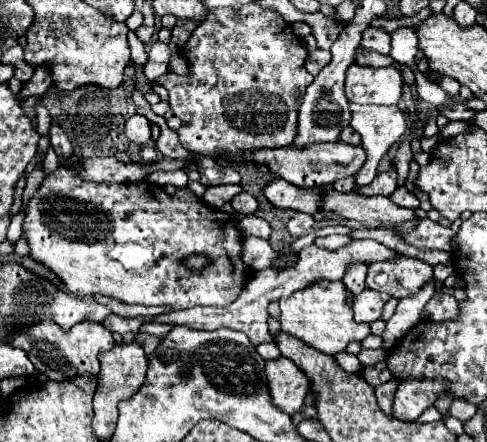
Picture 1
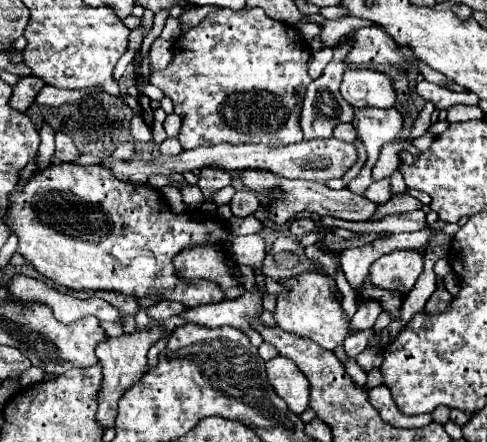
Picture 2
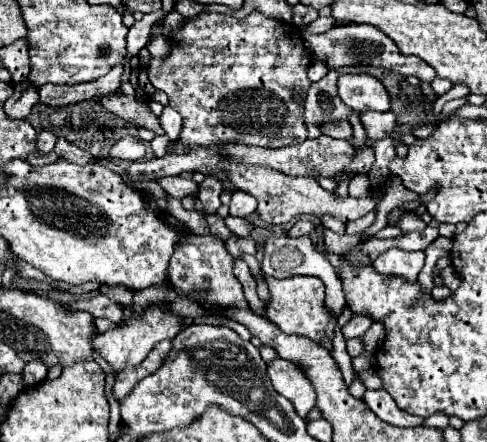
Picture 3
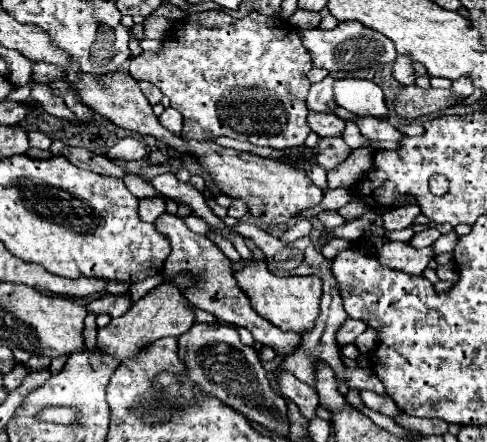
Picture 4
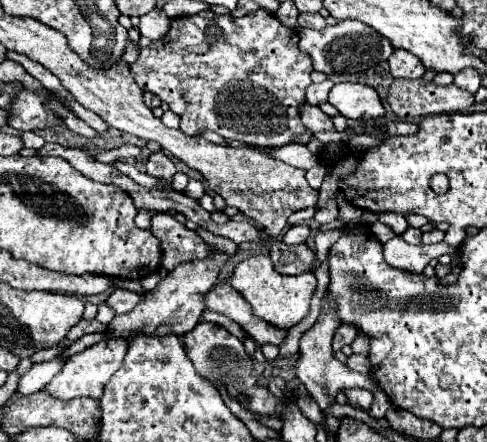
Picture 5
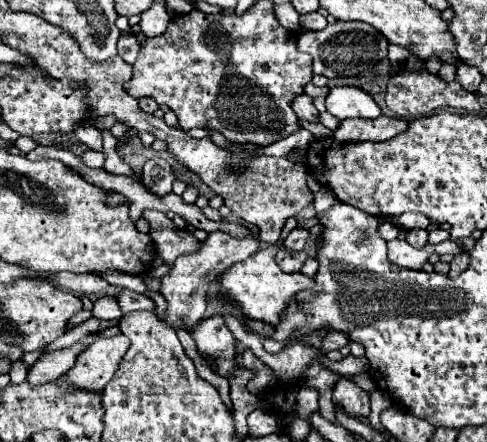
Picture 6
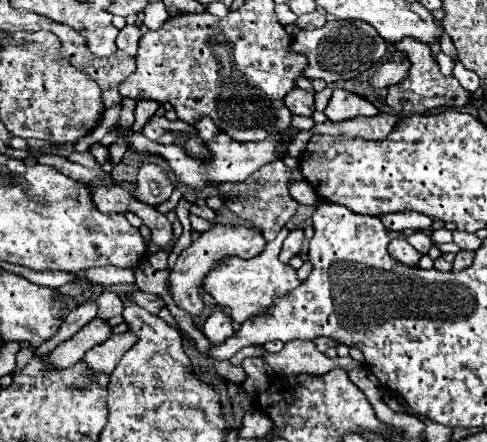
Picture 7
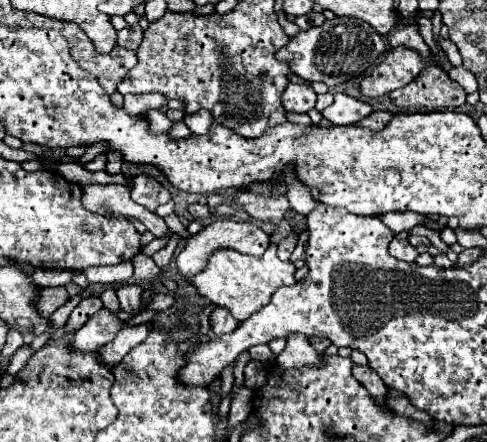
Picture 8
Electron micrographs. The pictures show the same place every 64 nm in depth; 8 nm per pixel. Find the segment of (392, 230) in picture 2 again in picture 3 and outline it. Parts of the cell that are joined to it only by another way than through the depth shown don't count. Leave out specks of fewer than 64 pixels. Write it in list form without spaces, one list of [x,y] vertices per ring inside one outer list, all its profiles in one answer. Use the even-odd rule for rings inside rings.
[[[408,212],[401,216],[396,228],[400,228],[400,230],[406,234],[409,232],[420,231],[424,226],[426,226],[426,224],[424,224],[424,220],[422,220],[418,214]]]

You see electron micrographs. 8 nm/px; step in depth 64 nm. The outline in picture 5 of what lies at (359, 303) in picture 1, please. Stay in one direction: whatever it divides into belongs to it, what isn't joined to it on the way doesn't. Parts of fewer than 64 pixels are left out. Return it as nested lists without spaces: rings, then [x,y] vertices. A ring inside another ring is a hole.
[[[342,324],[336,334],[334,334],[334,340],[332,340],[332,348],[334,350],[342,350],[342,346],[346,344],[352,344],[352,340],[358,336],[358,328],[356,326],[350,326],[350,324]]]

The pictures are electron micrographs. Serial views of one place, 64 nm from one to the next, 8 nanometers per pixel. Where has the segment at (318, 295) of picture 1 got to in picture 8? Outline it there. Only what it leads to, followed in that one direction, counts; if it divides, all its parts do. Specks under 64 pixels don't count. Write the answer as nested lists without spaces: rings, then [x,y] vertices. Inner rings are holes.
[[[270,242],[268,250],[258,258],[240,254],[236,250],[218,250],[210,256],[208,266],[200,274],[196,274],[190,282],[198,288],[202,296],[210,298],[220,308],[228,308],[238,322],[244,322],[250,314],[268,304],[276,288],[296,284],[294,272],[296,266],[292,262],[282,262],[276,256],[276,242]]]

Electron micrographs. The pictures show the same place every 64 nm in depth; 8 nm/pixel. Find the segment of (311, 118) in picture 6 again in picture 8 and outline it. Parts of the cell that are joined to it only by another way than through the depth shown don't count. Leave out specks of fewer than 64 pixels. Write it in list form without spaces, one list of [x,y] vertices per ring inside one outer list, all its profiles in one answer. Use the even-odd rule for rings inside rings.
[[[288,84],[284,96],[282,96],[282,104],[288,112],[308,112],[314,108],[316,104],[316,92],[312,90],[310,84]]]

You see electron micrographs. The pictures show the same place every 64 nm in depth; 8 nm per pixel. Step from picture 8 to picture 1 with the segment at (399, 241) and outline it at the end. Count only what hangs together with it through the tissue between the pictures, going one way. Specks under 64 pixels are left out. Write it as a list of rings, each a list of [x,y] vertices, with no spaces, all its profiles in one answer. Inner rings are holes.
[[[400,256],[396,262],[370,264],[366,284],[376,292],[404,298],[420,292],[430,280],[434,280],[432,266],[418,258]]]

